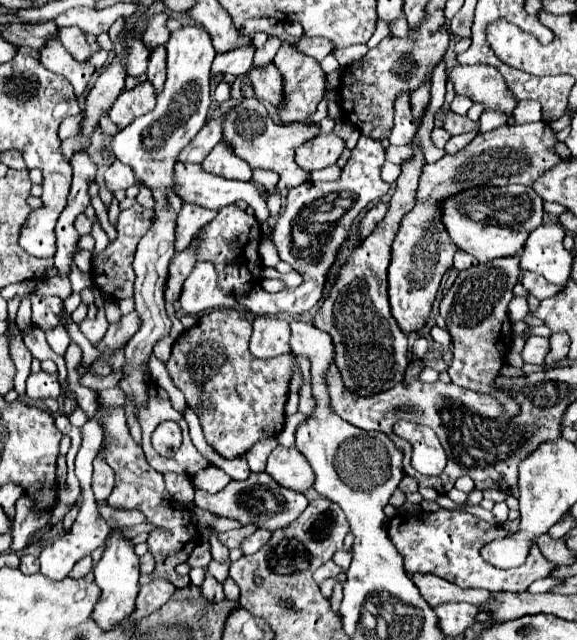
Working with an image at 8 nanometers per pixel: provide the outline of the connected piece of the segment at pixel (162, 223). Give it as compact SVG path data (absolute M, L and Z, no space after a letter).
M184 27L180 31L170 33L166 43L168 51L168 75L162 93L156 97L154 111L138 117L128 127L120 129L112 139L110 149L116 157L130 165L138 181L150 187L154 197L154 223L150 231L140 239L136 257L134 257L134 303L136 313L140 317L140 329L130 337L124 347L126 363L122 367L122 377L118 387L124 391L126 401L132 401L136 411L146 407L146 387L150 387L150 371L148 361L152 355L154 345L168 337L172 329L172 321L164 309L164 285L168 279L170 259L174 257L176 249L176 219L182 209L182 199L174 191L174 167L178 163L180 151L190 145L194 135L202 129L210 109L210 67L214 61L214 47L210 35L200 27Z

